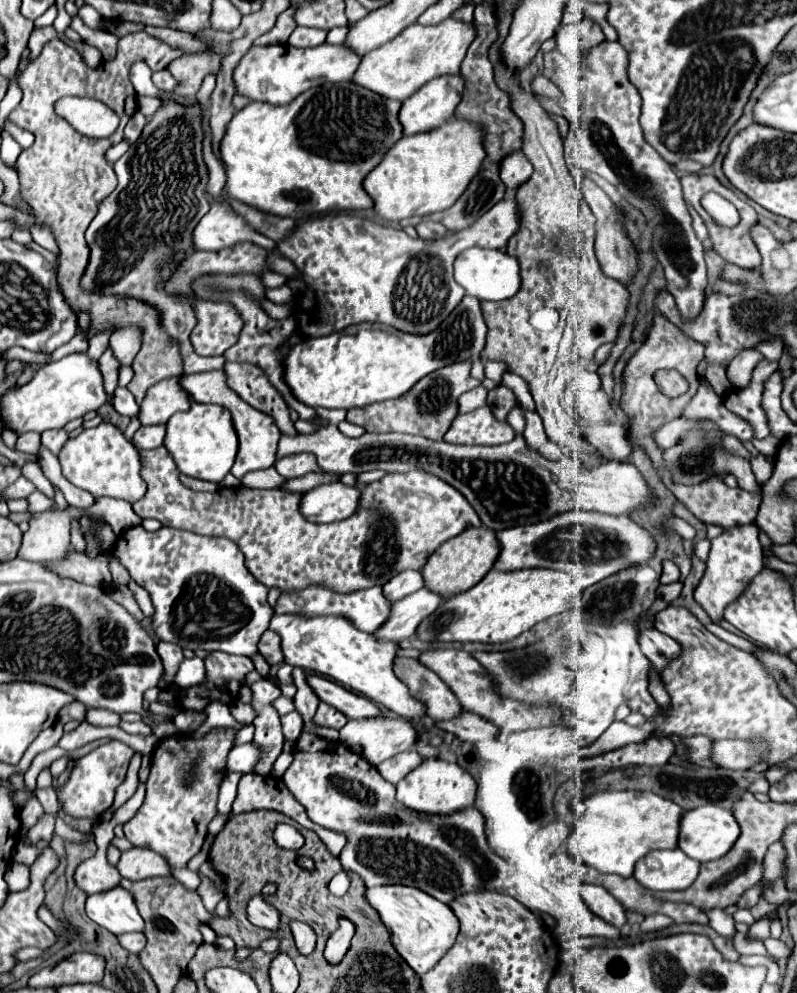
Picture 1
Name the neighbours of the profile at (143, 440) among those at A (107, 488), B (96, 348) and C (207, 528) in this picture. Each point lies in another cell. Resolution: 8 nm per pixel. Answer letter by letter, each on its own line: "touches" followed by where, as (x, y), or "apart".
A: touches (133, 445)
B: apart
C: touches (150, 449)

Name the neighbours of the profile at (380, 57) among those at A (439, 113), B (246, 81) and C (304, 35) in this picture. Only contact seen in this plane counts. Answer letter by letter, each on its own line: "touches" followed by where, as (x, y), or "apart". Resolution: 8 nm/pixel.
A: touches (428, 82)
B: touches (357, 68)
C: apart

